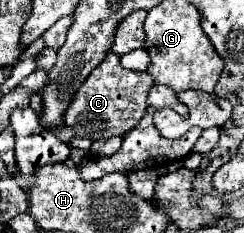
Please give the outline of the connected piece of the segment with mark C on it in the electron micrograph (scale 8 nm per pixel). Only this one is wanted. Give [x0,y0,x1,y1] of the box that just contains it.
[66,52,152,140]

